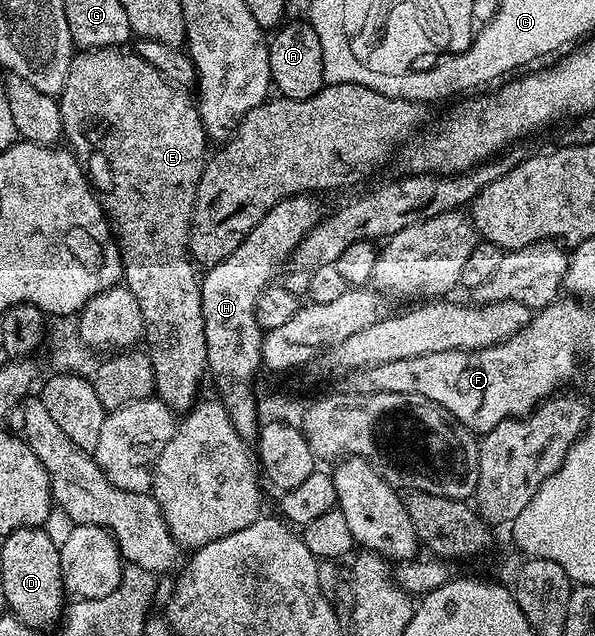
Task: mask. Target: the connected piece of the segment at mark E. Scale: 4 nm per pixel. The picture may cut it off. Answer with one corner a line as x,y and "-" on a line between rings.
120,46
78,50
71,61
71,69
67,69
67,85
63,85
59,96
61,129
64,138
69,138
68,146
81,157
91,154
94,147
109,162
113,188
103,195
103,206
117,240
117,250
121,253
123,283
135,301
139,301
143,313
143,343
155,369
156,398
162,399
175,413
193,410
208,365
200,301
202,280
189,254
195,189
205,168
207,136
196,102
185,95
188,94
182,88
170,83
143,61
136,50

